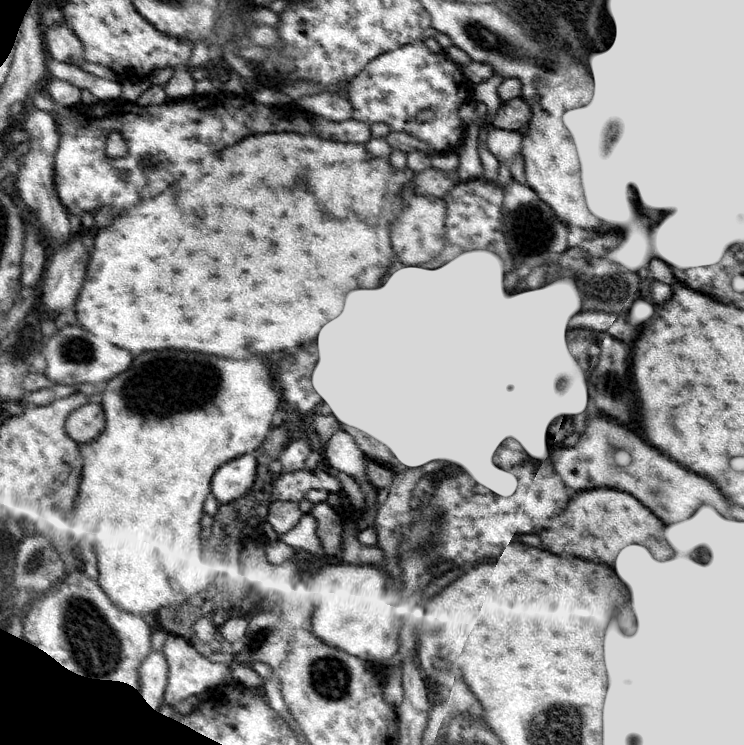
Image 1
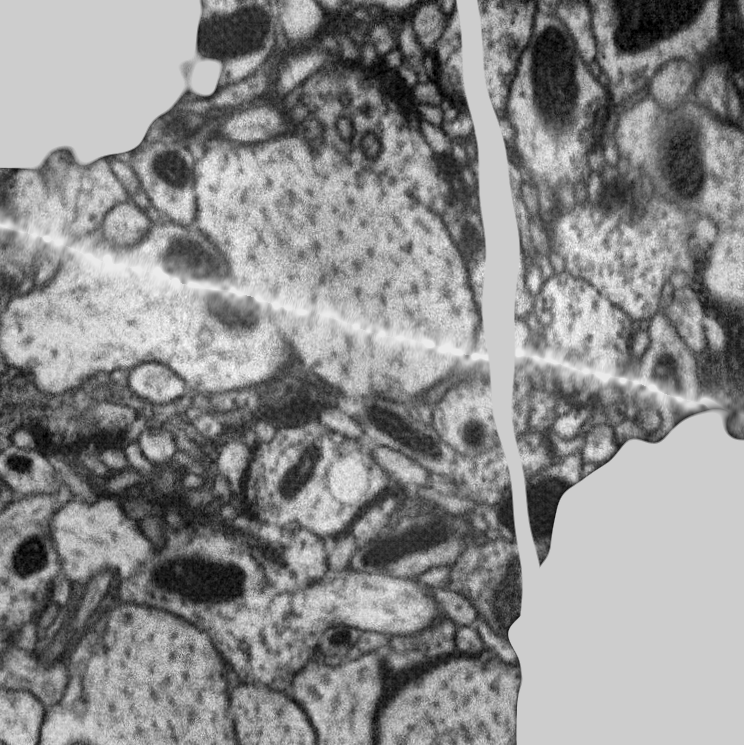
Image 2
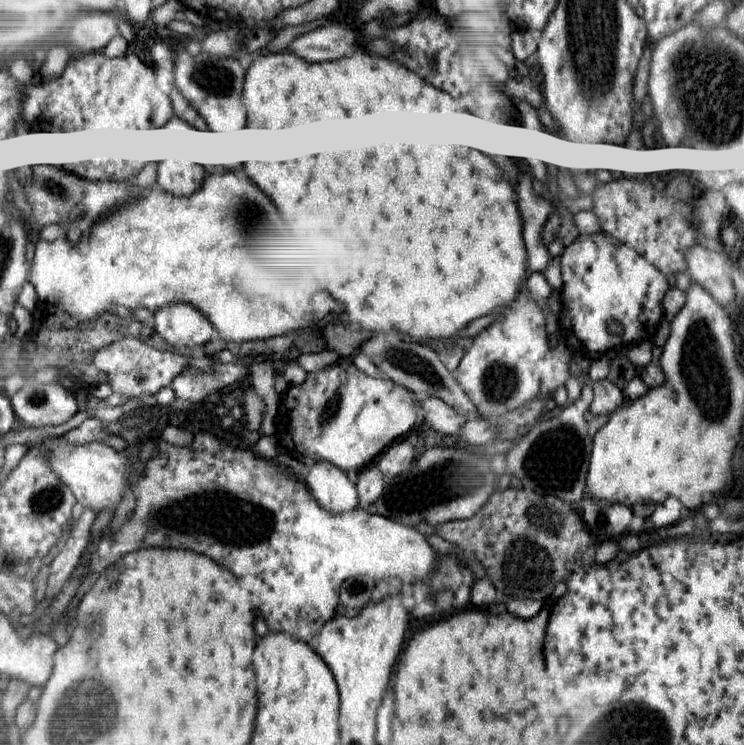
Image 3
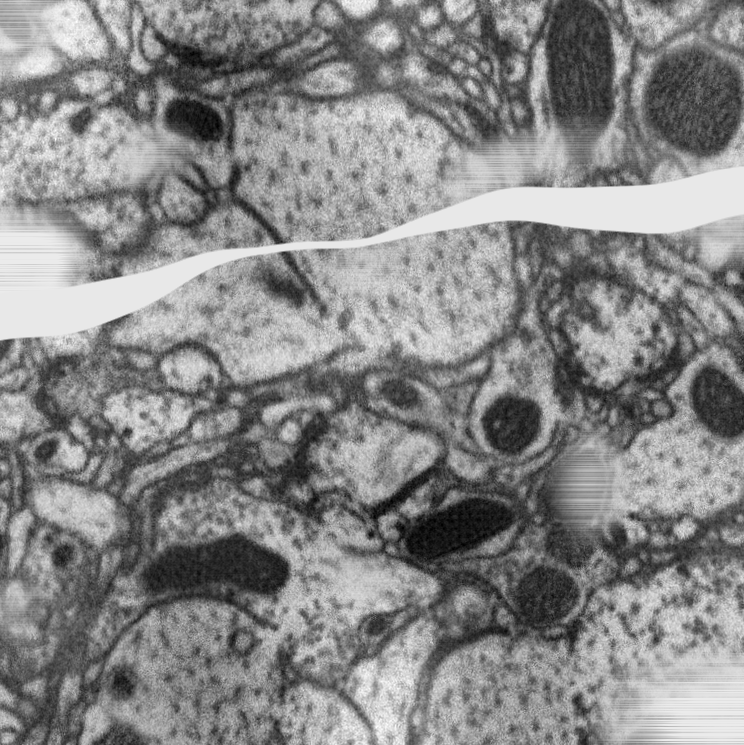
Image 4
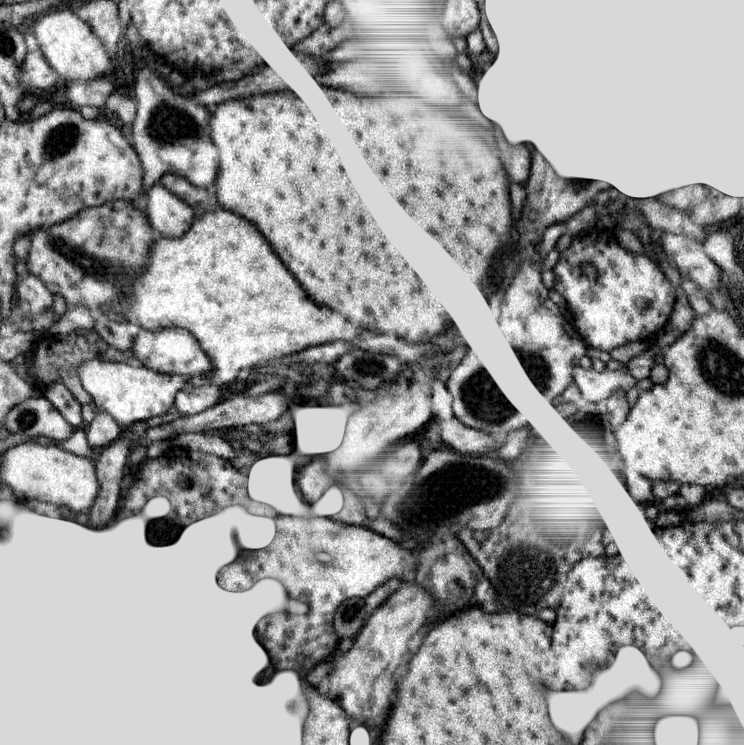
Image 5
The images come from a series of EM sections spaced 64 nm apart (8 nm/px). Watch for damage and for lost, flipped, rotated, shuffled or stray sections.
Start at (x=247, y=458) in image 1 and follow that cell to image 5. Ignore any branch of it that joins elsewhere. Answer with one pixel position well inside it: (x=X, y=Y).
(x=172, y=352)

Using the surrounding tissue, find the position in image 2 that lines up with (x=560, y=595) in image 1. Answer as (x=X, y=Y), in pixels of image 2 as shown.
(x=199, y=726)

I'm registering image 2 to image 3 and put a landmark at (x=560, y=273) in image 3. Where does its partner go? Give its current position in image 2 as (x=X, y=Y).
(x=533, y=318)

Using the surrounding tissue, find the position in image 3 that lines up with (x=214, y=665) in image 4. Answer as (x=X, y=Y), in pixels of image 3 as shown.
(x=188, y=618)

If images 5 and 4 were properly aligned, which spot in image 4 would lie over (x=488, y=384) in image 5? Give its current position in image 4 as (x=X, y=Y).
(x=506, y=415)

